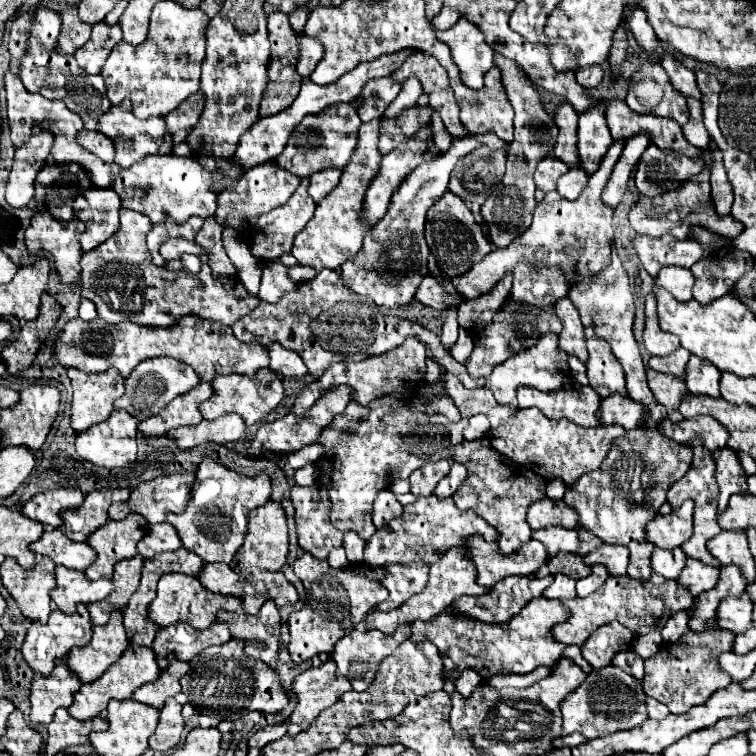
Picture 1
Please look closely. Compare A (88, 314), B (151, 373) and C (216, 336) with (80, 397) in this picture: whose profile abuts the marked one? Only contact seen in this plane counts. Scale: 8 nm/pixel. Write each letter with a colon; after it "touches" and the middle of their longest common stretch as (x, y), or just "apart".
A: apart
B: touches (120, 395)
C: touches (98, 372)

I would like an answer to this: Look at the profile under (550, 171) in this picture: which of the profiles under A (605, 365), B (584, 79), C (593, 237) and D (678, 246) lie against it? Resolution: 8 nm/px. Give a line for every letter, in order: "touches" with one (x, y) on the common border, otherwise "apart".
A: apart
B: apart
C: touches (548, 191)
D: apart

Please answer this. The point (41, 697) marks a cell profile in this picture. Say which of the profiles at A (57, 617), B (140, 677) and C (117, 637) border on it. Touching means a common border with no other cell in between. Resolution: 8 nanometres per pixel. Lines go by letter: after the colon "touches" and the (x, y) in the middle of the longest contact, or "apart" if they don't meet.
A: touches (51, 670)
B: touches (73, 695)
C: touches (73, 671)

